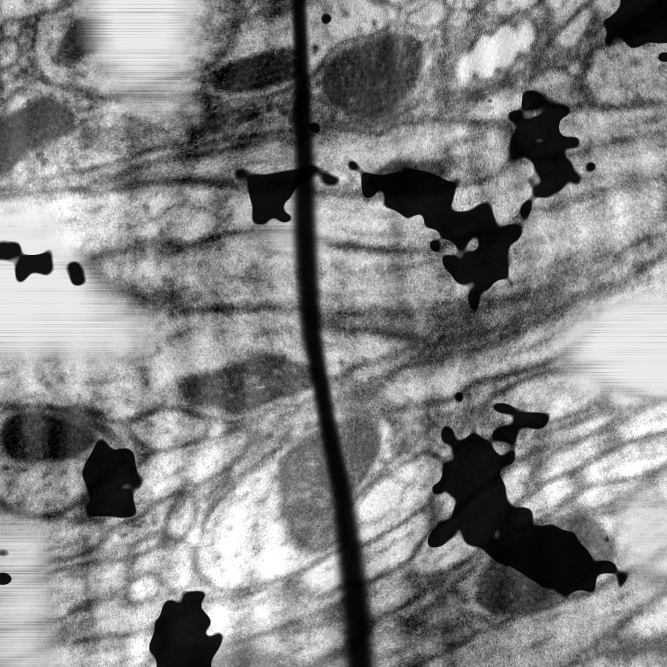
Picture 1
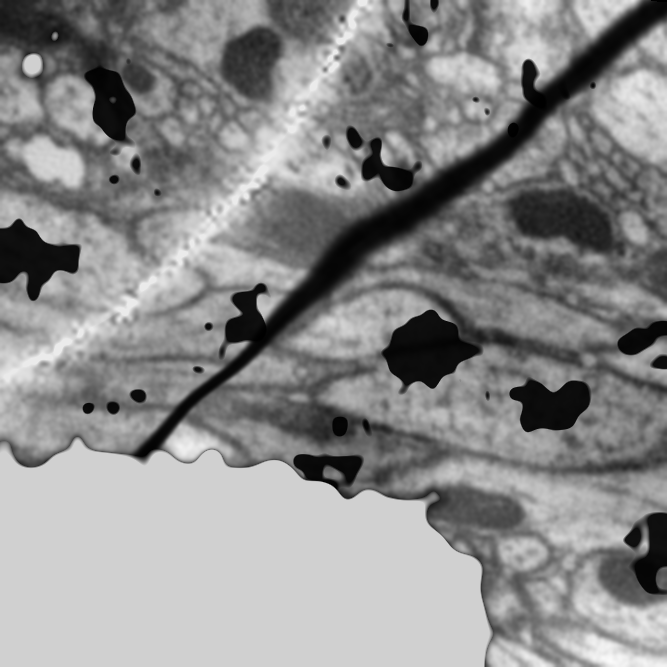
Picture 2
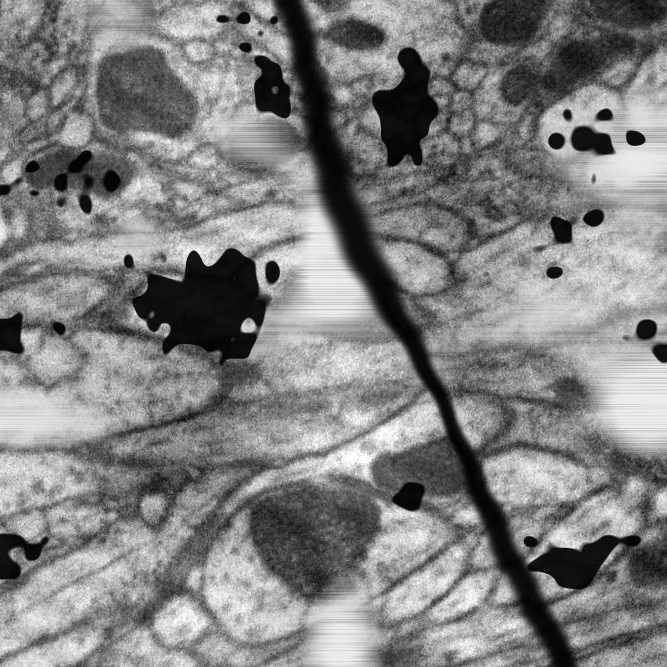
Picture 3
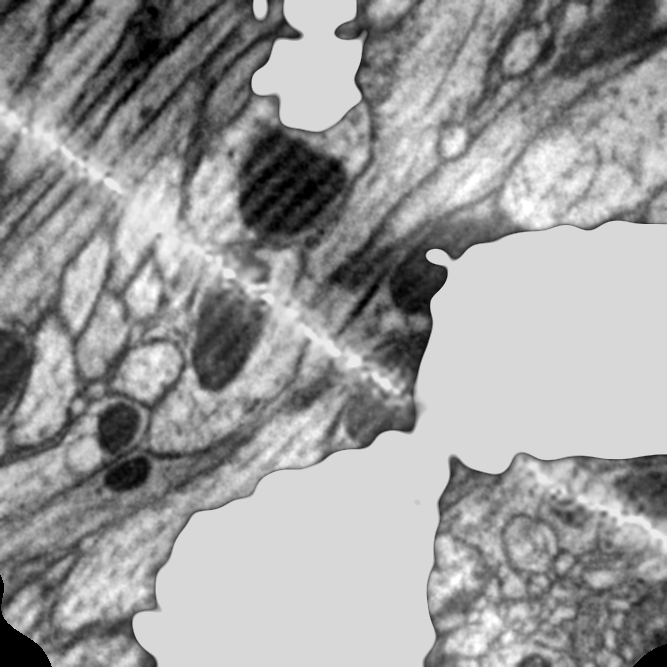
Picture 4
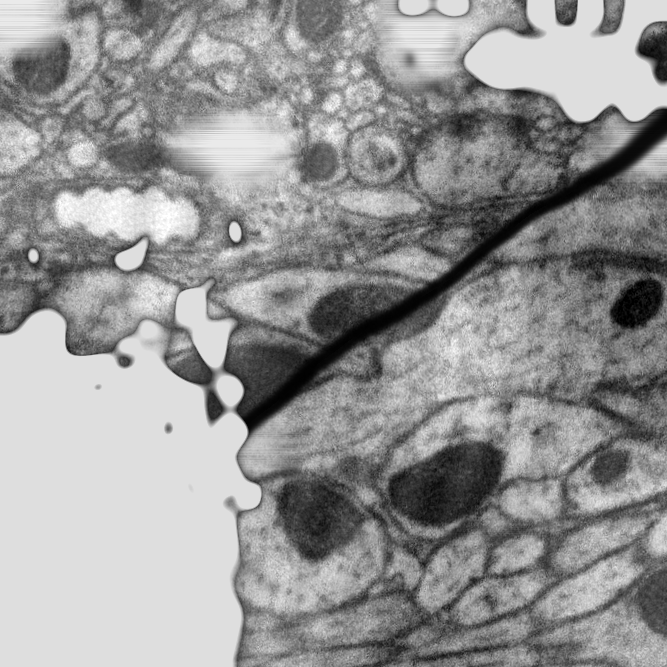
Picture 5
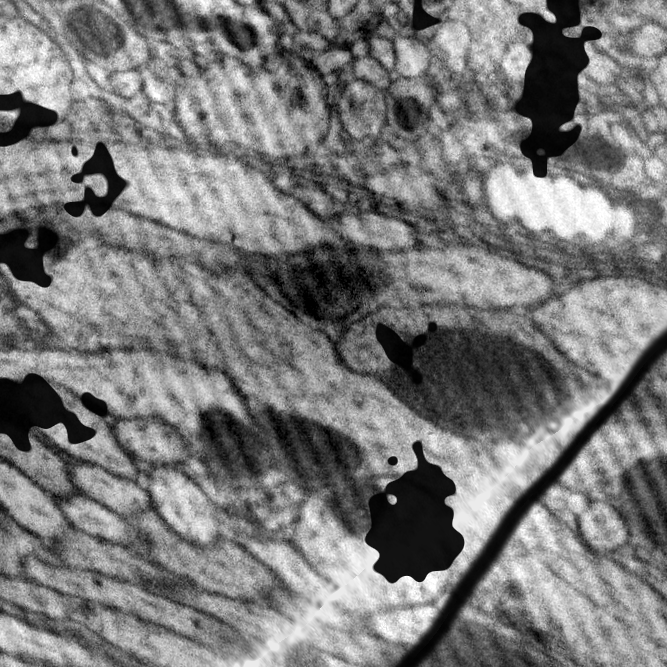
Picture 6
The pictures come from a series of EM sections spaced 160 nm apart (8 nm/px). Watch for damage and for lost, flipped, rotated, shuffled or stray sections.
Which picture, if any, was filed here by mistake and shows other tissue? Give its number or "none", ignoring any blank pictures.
none

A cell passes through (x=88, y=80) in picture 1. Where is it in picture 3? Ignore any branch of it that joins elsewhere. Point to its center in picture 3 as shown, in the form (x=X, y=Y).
(x=138, y=86)

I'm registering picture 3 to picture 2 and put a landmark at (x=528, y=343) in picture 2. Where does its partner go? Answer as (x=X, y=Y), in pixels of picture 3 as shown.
(x=83, y=317)

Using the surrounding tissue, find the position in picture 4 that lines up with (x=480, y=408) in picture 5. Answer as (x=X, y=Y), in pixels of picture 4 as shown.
(x=252, y=404)

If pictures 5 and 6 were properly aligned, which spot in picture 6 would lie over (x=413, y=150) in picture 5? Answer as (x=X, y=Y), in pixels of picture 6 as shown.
(x=334, y=101)

